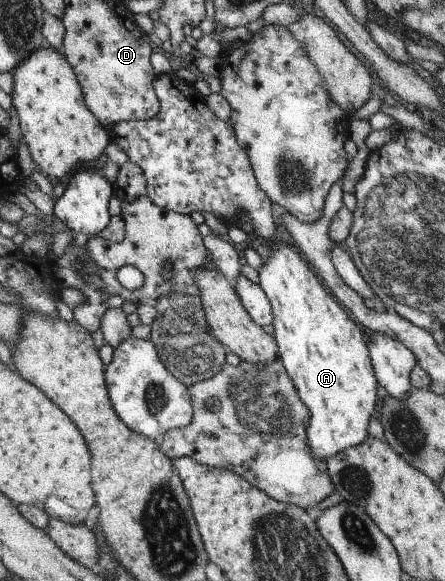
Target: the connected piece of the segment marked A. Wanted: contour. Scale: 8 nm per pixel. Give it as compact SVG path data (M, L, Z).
M276 240L270 241L270 256L262 262L257 271L257 284L271 305L276 357L281 359L284 371L290 376L300 401L307 407L309 413L305 427L308 447L315 458L322 458L325 461L337 451L358 445L368 437L366 432L368 419L376 411L377 381L368 355L365 330L350 320L346 311L334 301L335 297L322 286L298 249L295 249L288 240L282 240L285 244L280 245L275 243Z

